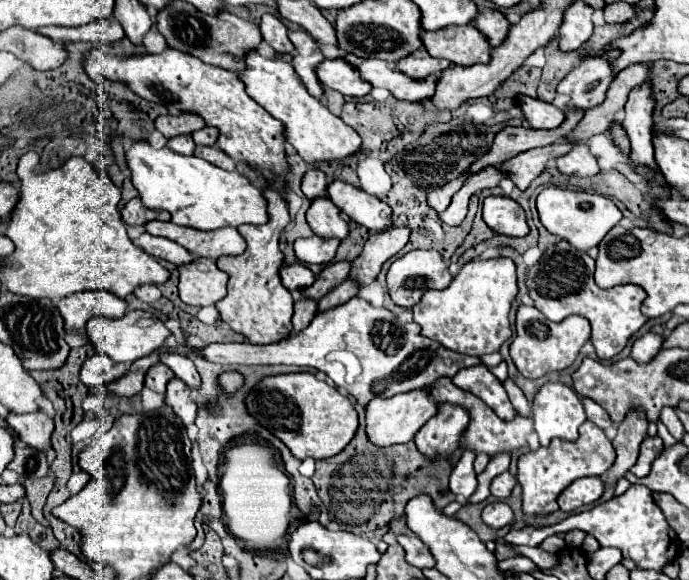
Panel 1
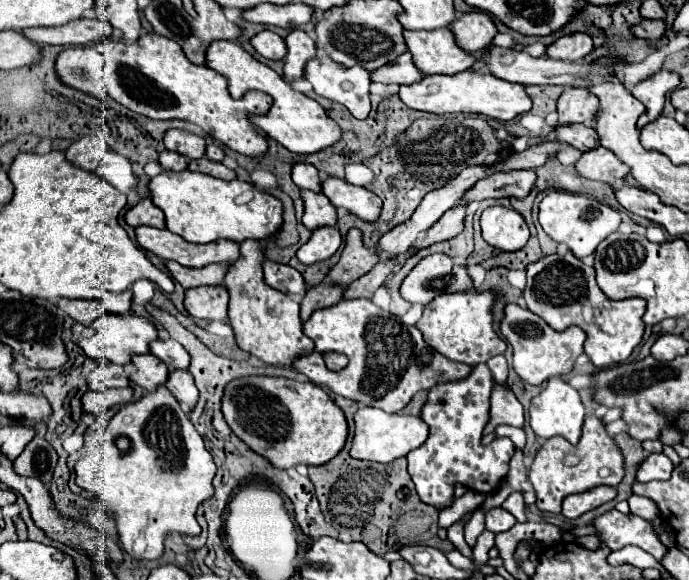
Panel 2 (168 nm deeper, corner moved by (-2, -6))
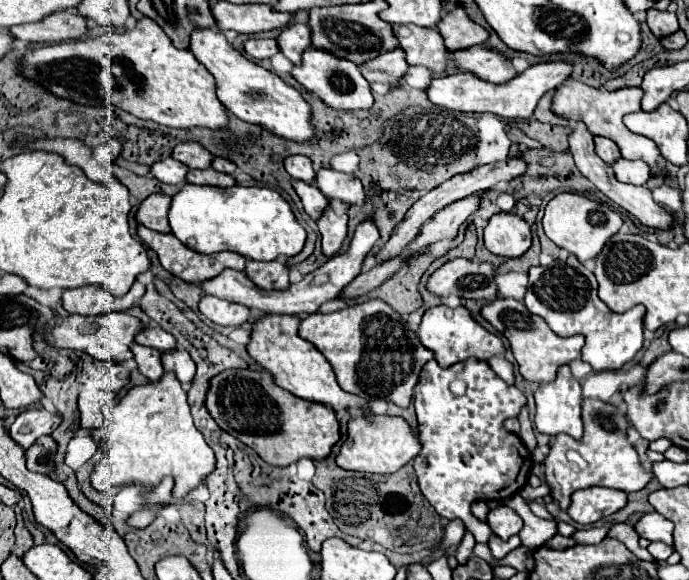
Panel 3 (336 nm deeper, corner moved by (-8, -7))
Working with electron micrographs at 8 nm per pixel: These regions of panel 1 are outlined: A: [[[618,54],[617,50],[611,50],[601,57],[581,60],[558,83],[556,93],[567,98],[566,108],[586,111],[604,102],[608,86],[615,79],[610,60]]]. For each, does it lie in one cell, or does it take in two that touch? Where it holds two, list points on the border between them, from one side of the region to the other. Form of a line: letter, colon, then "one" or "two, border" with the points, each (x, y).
A: one

